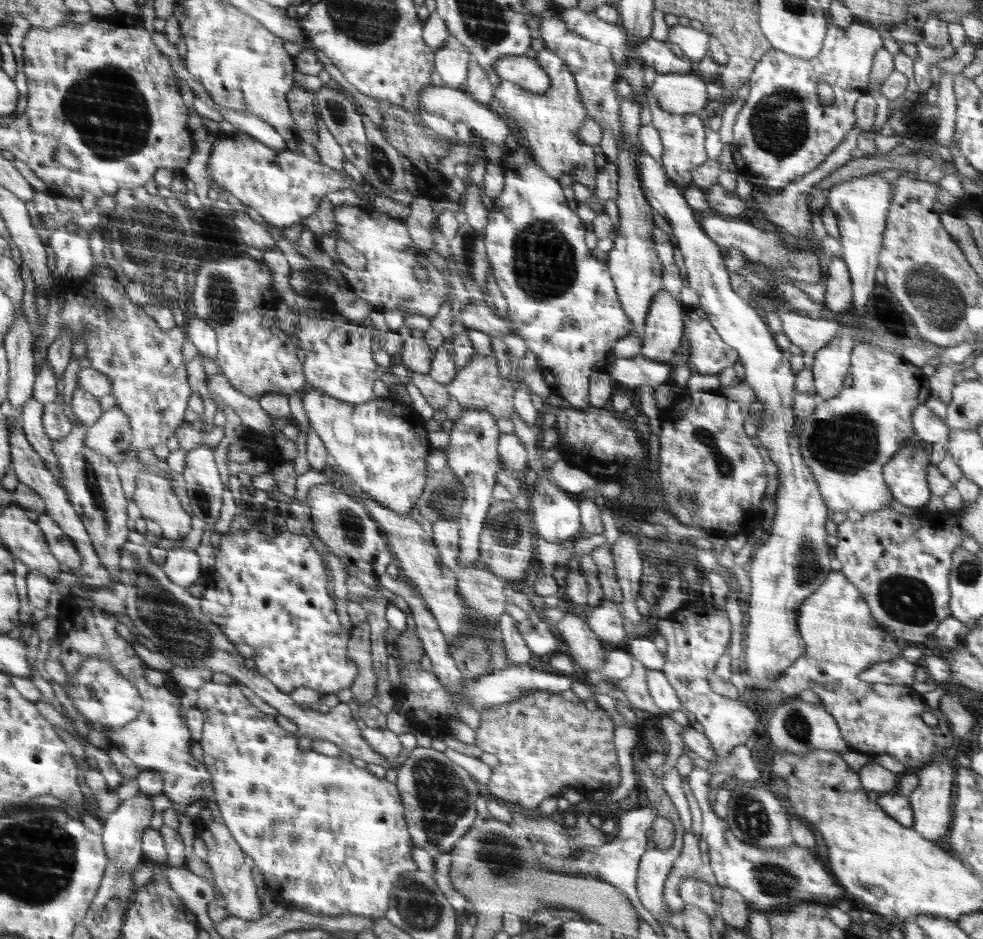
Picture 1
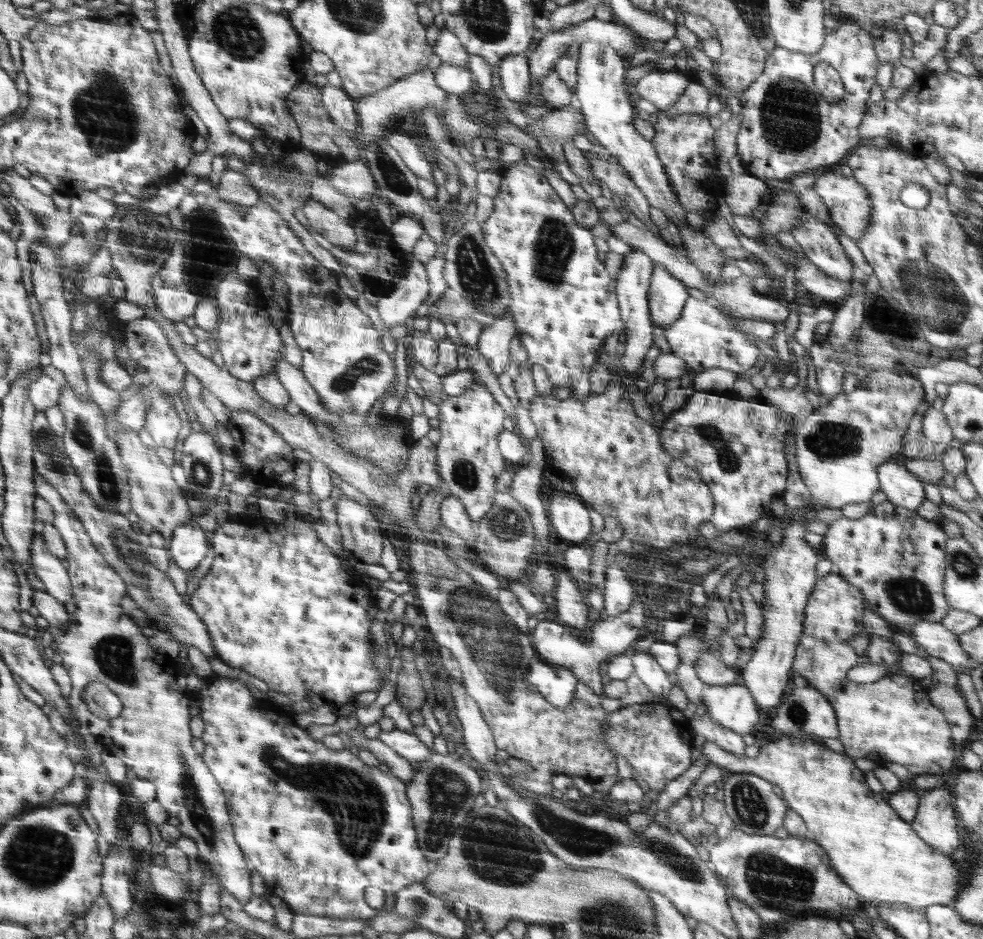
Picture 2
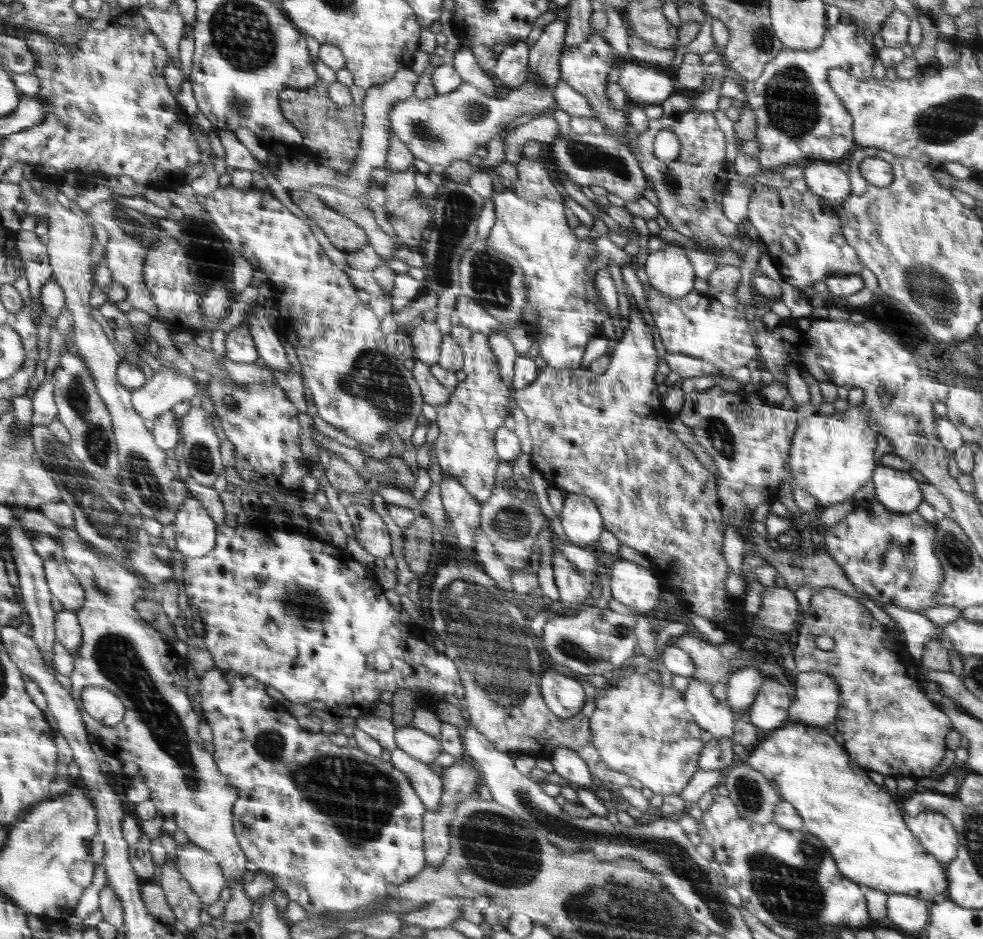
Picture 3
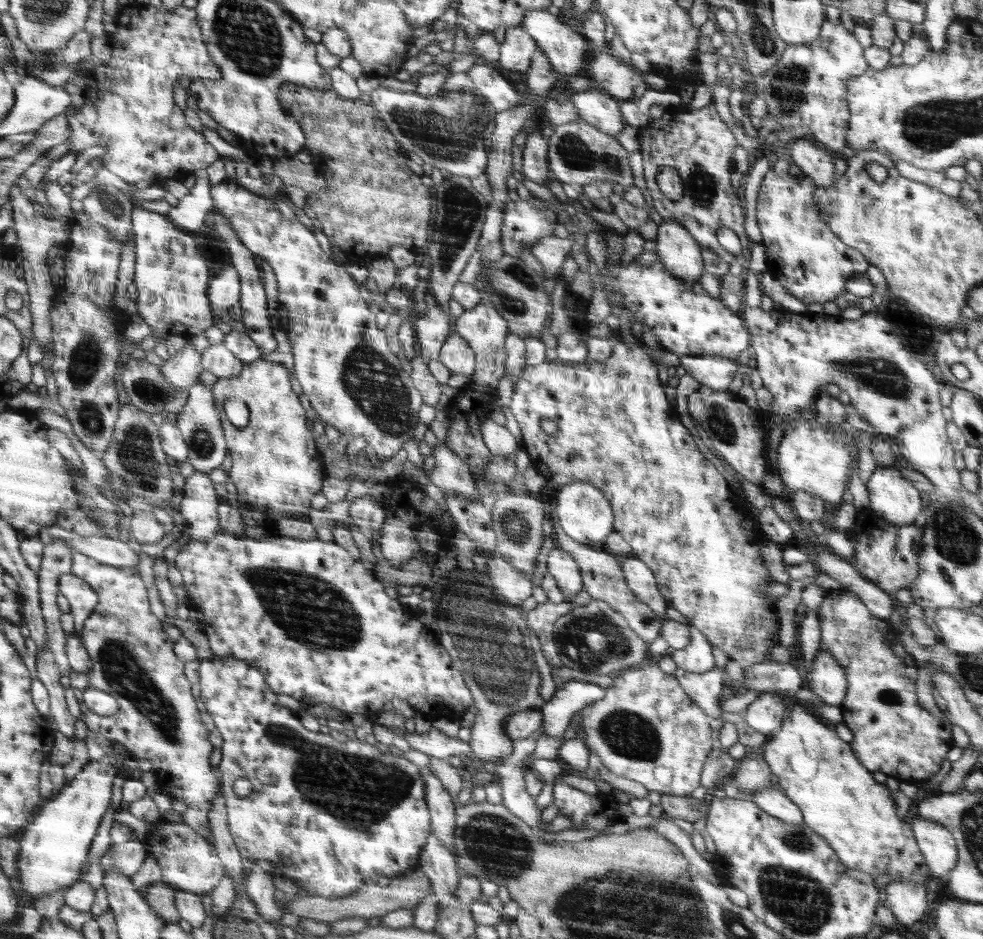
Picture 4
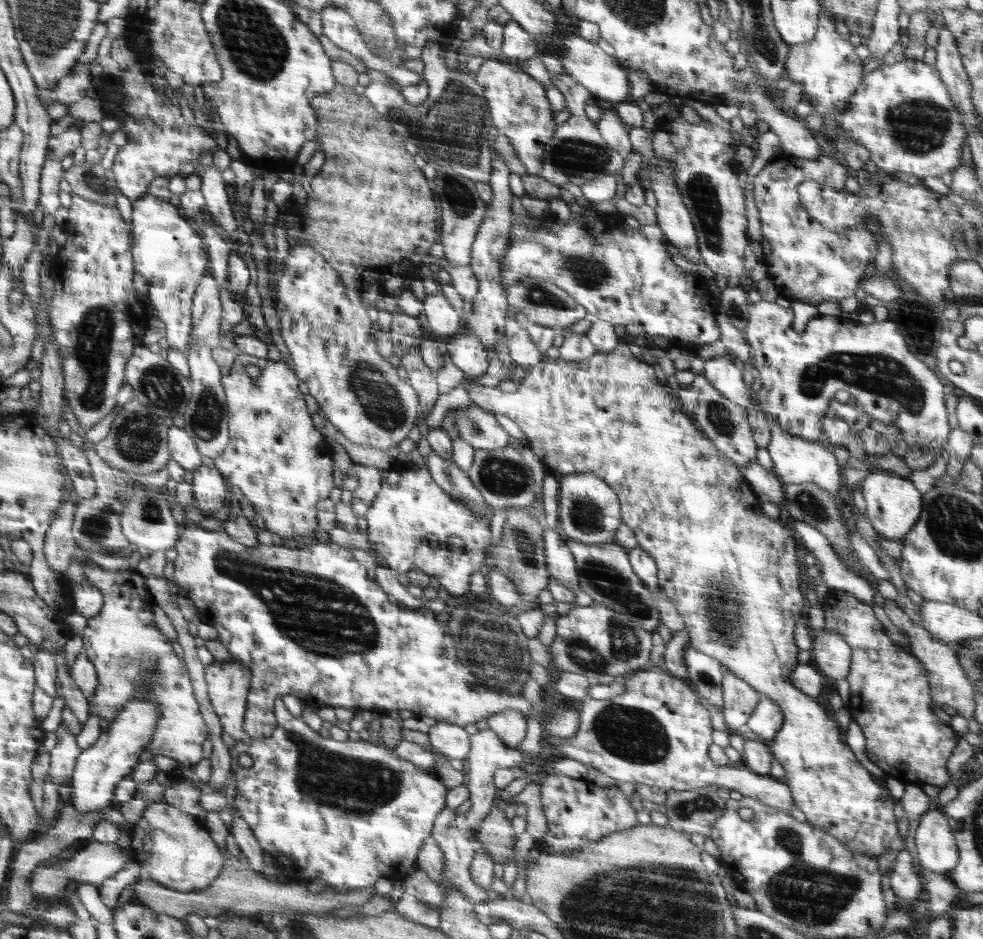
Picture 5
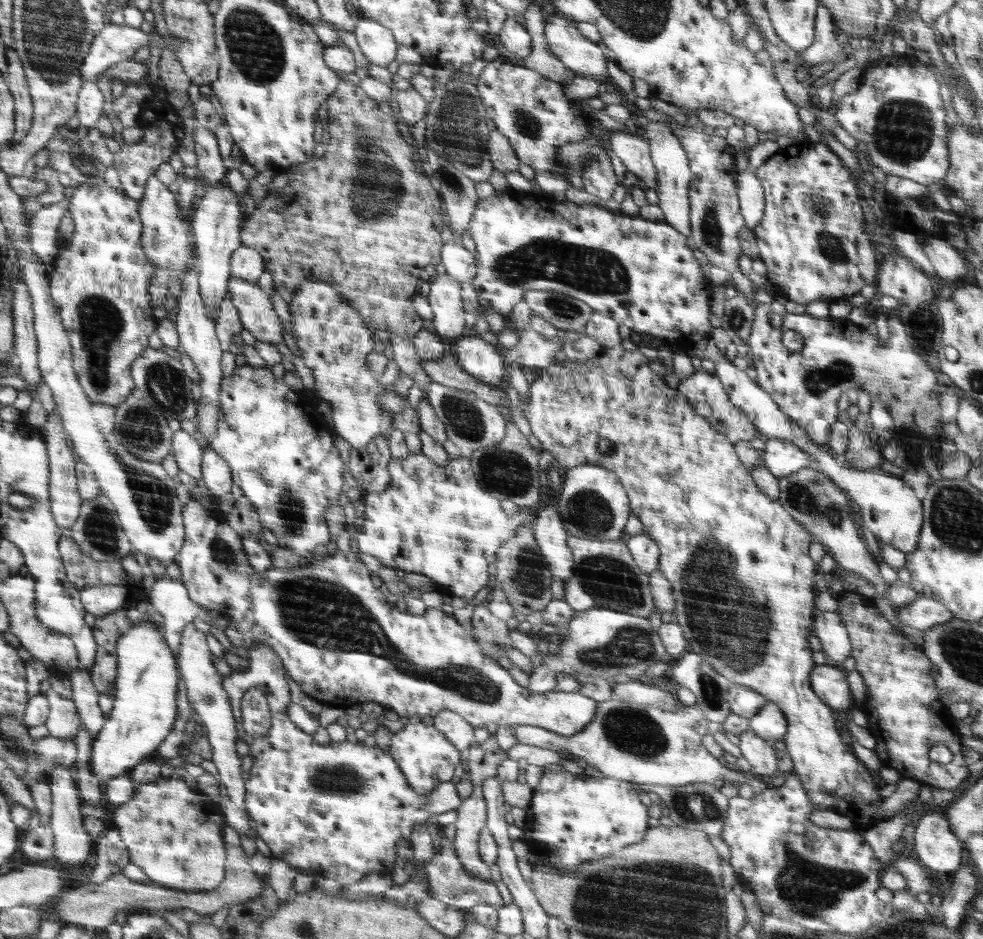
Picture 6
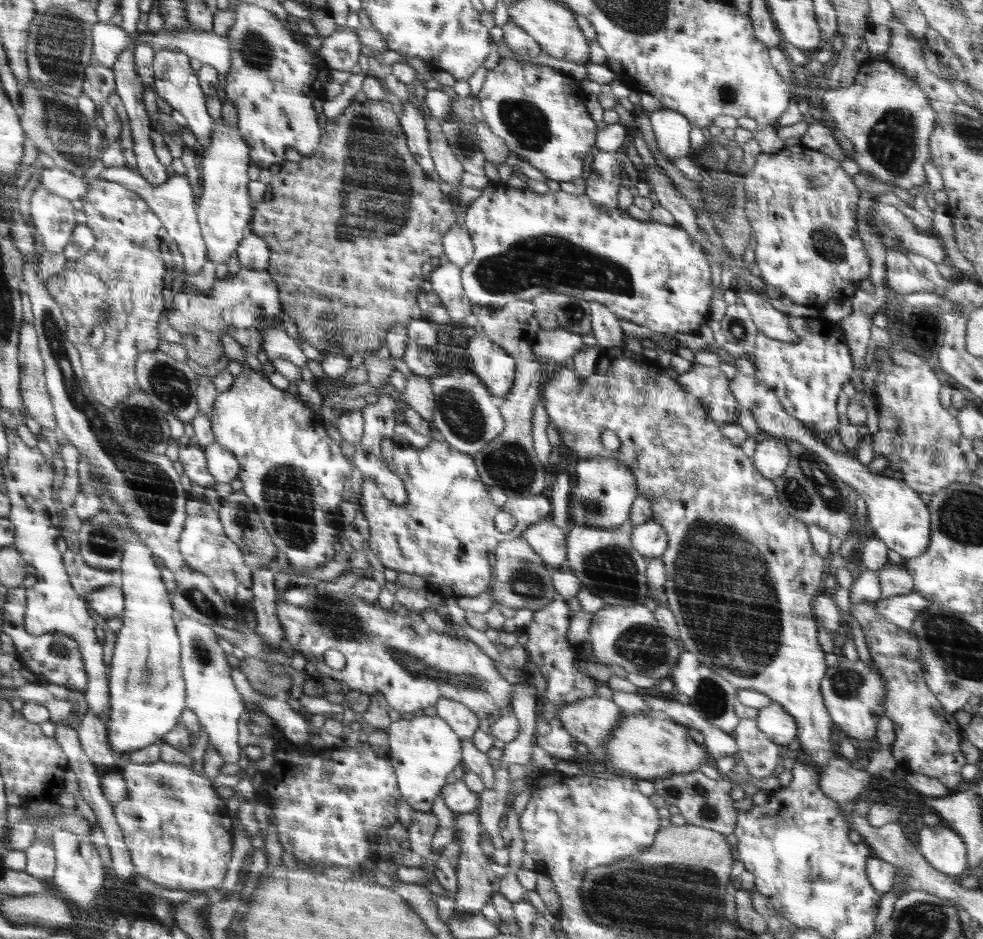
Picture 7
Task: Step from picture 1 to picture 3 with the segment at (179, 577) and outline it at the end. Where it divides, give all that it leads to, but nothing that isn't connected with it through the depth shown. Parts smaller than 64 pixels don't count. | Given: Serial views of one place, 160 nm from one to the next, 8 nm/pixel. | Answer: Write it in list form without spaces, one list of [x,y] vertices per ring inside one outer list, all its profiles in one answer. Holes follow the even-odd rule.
[[[189,494],[174,522],[176,549],[184,558],[200,558],[214,548],[214,538],[218,538],[218,525],[214,521],[206,507]]]

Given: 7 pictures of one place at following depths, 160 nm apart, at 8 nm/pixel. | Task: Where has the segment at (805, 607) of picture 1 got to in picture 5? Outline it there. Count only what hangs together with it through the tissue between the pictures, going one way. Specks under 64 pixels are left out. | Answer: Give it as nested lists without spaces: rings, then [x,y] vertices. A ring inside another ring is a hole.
[[[829,589],[821,605],[824,609],[825,628],[835,630],[851,648],[851,665],[847,676],[850,700],[845,709],[866,738],[868,760],[880,767],[887,777],[900,780],[905,786],[928,784],[942,788],[950,784],[952,777],[948,773],[947,760],[956,749],[958,734],[951,727],[942,725],[932,714],[931,688],[922,662],[887,635],[883,624],[876,618],[873,607],[860,602],[850,592]]]

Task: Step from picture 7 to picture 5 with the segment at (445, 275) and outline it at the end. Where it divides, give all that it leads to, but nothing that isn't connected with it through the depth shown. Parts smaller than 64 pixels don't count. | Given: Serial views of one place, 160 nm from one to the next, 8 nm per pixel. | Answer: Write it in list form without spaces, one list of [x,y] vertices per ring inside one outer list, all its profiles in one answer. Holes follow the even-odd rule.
[[[439,284],[438,292],[425,296],[422,313],[425,328],[438,336],[449,336],[458,332],[460,316],[448,302]]]

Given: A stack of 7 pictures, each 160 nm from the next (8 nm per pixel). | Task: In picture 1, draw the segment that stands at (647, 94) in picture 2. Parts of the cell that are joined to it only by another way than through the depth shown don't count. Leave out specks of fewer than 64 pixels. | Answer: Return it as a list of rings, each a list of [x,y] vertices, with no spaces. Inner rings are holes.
[[[693,71],[657,74],[647,90],[666,112],[672,114],[696,114],[709,102],[706,81]]]

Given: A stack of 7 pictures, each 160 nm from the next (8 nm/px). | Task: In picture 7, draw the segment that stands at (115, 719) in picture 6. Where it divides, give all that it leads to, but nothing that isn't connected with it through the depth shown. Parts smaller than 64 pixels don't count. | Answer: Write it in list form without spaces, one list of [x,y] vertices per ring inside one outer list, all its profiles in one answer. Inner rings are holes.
[[[80,456],[80,458],[90,465],[92,480],[90,483],[95,484],[102,502],[101,516],[110,519],[125,536],[119,570],[122,575],[121,588],[126,594],[126,610],[120,616],[123,625],[120,631],[116,633],[112,662],[108,672],[110,698],[108,743],[110,743],[114,753],[126,754],[130,750],[136,751],[162,742],[162,736],[167,735],[178,724],[178,718],[180,718],[180,714],[184,710],[185,678],[182,678],[183,670],[180,670],[182,665],[182,642],[179,640],[179,636],[176,636],[177,628],[174,626],[173,621],[174,604],[170,604],[166,586],[160,580],[160,570],[158,570],[156,562],[152,560],[151,549],[143,543],[139,533],[135,532],[130,523],[130,518],[128,518],[127,510],[124,510],[124,506],[115,500],[114,493],[110,491],[110,488],[107,488],[107,480],[103,480],[103,476],[99,474],[99,468],[91,466],[91,461],[87,460],[86,456]]]

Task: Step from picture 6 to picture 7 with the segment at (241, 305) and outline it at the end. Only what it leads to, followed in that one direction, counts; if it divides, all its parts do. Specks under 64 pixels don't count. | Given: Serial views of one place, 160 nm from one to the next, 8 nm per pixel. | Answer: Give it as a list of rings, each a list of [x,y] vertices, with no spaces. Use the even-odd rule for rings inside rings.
[[[264,327],[263,340],[266,340],[263,345],[270,362],[274,358],[284,358],[299,368],[307,366],[309,359],[304,355],[298,343],[288,336],[283,328]]]

